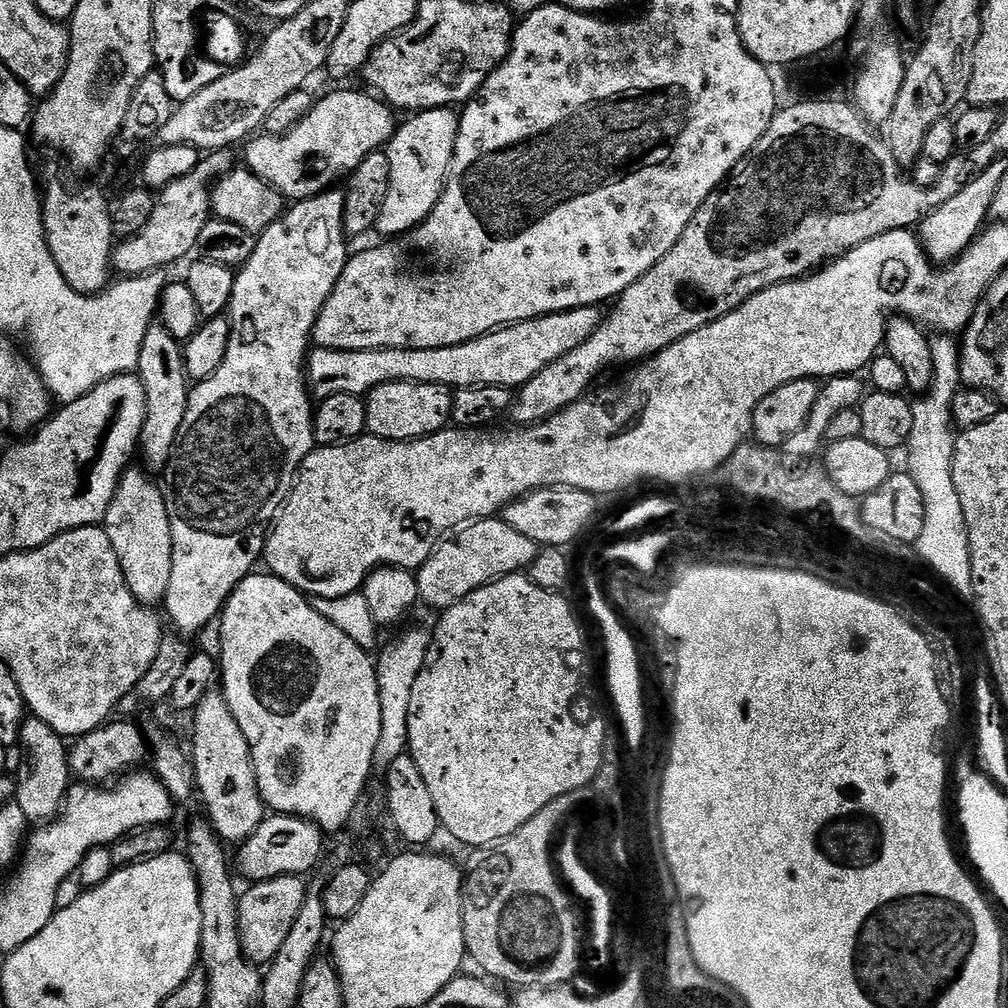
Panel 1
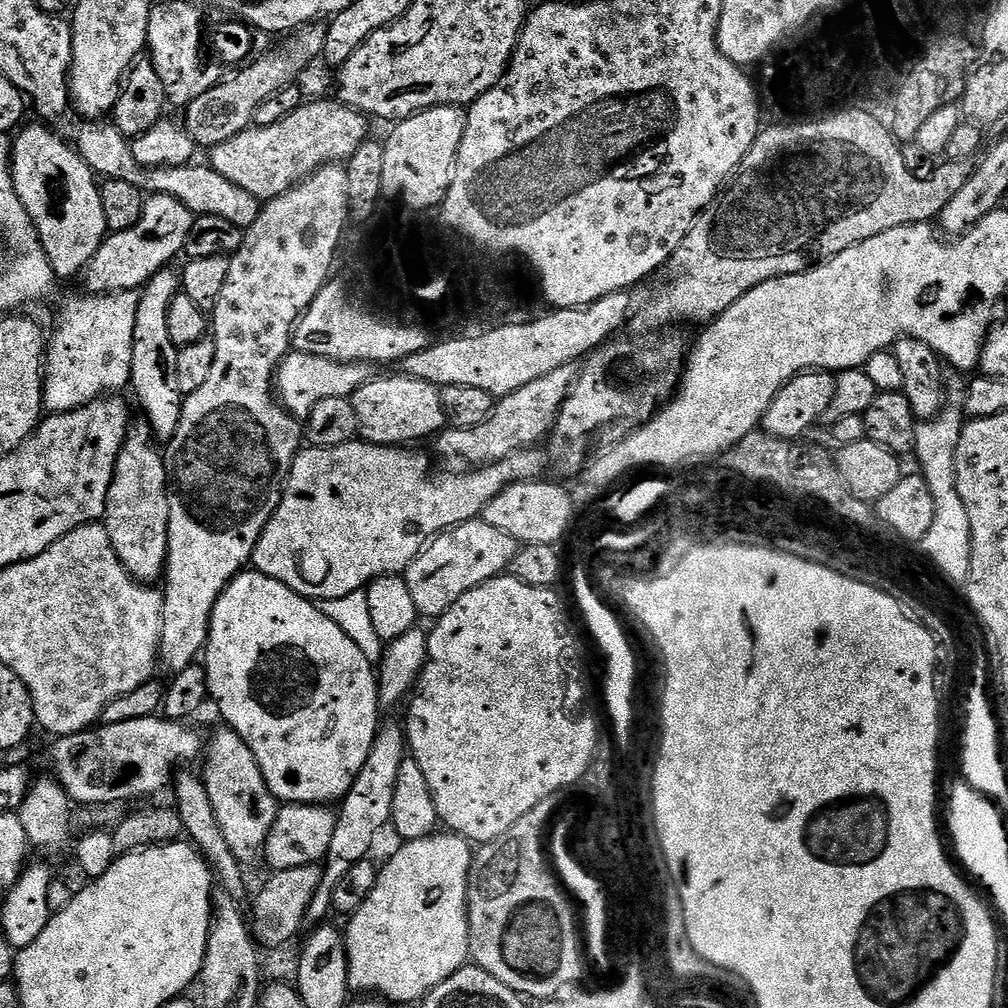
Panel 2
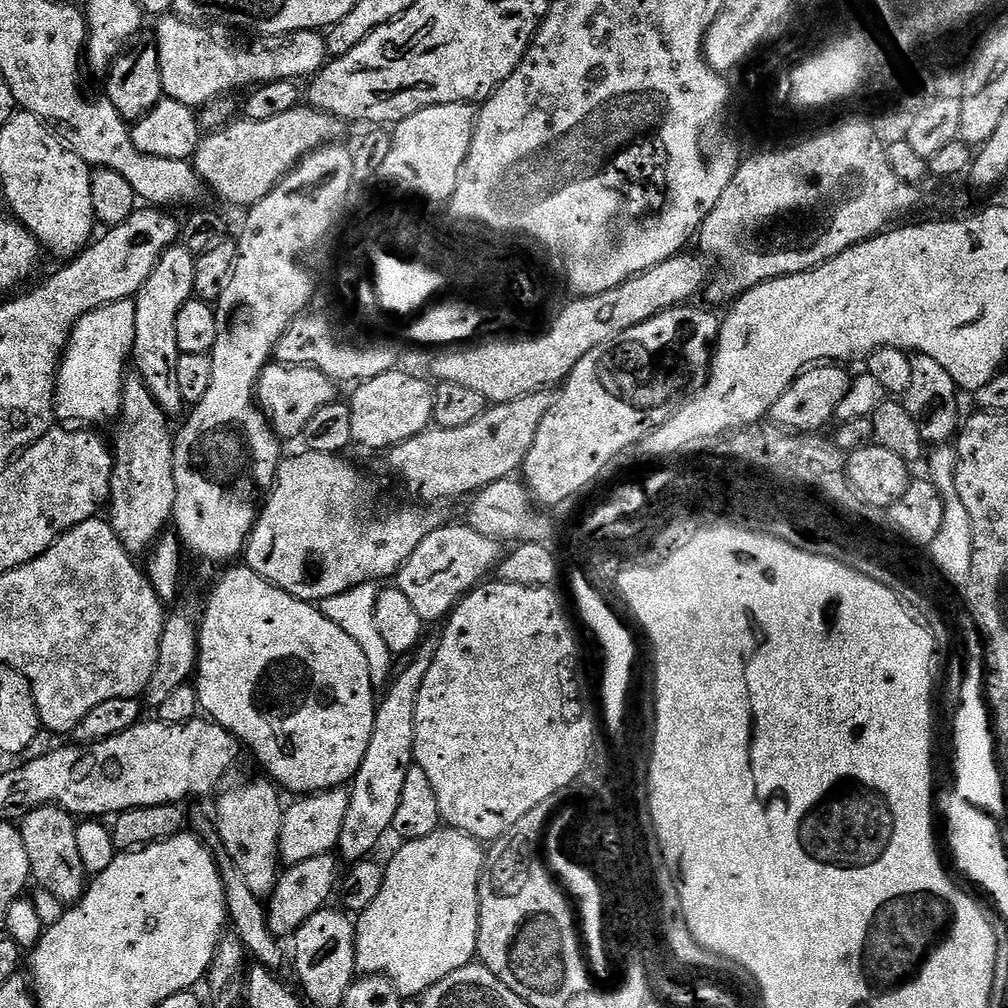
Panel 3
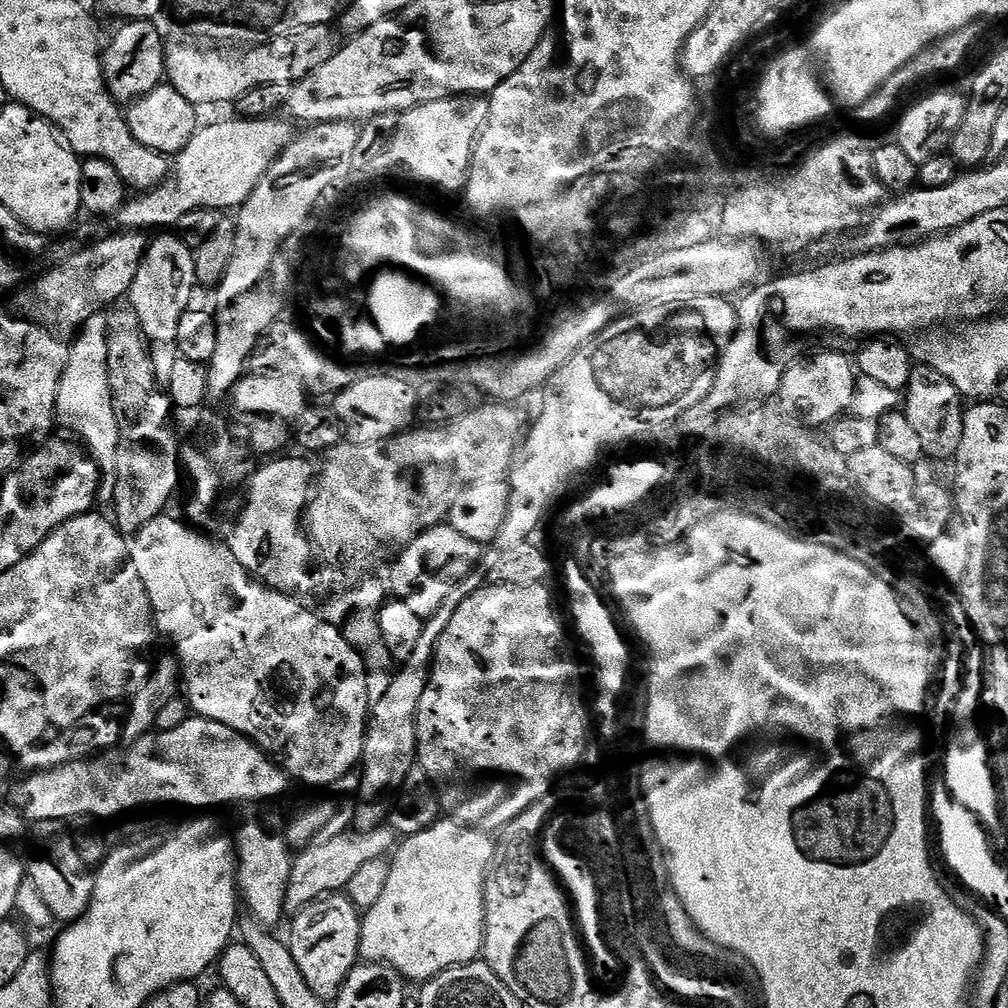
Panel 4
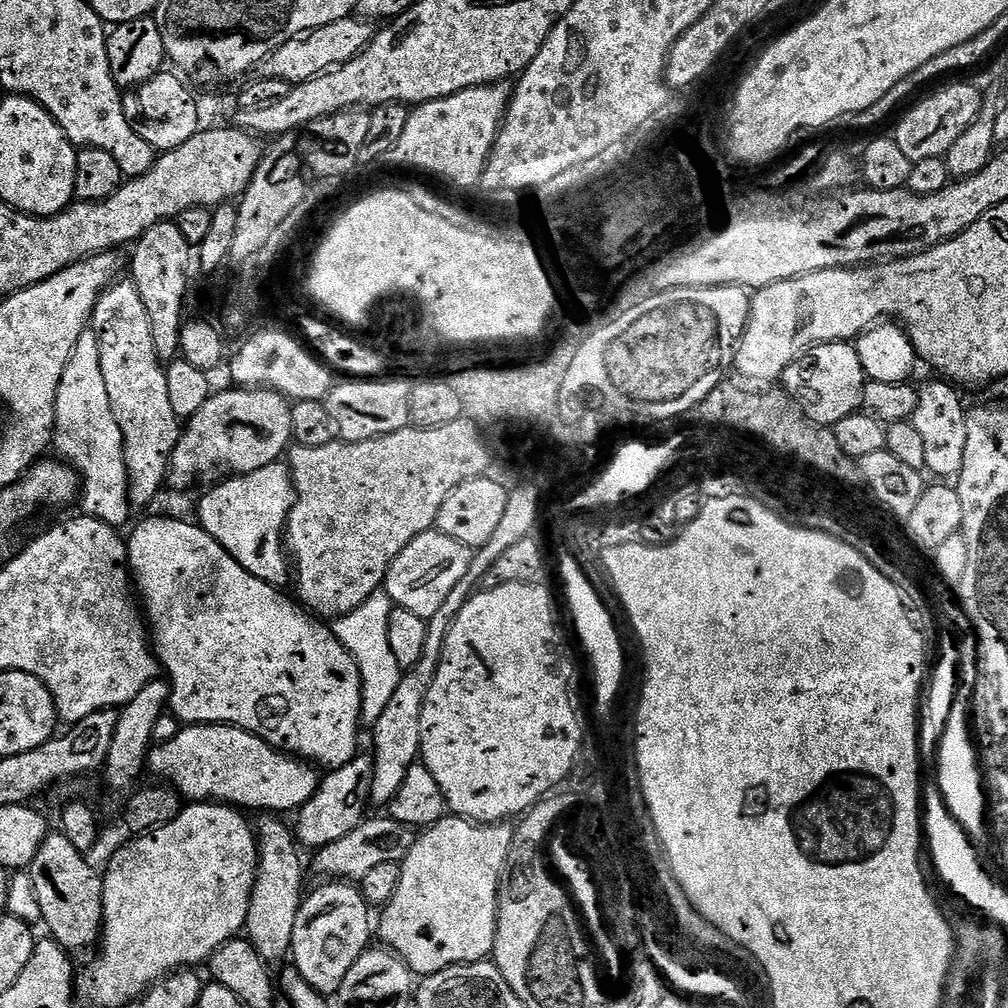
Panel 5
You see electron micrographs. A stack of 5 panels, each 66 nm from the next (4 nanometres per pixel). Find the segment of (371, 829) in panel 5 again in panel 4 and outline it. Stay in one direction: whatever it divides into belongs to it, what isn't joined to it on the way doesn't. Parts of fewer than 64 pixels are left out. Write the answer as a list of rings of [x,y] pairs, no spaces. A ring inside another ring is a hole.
[[[383,826],[369,832],[359,833],[352,830],[338,838],[330,838],[330,842],[325,844],[312,844],[311,847],[303,849],[292,865],[284,903],[285,913],[295,914],[302,911],[306,905],[321,900],[323,896],[343,893],[350,878],[354,878],[354,874],[358,874],[358,870],[362,870],[366,862],[391,857],[397,844],[396,831],[391,826]]]

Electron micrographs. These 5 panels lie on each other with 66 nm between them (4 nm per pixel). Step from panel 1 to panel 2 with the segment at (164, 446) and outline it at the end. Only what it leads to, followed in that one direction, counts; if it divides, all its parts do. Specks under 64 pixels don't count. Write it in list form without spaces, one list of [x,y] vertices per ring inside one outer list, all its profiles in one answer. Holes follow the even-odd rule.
[[[171,267],[163,268],[154,278],[150,278],[142,289],[140,312],[136,315],[136,329],[134,330],[134,350],[132,351],[132,379],[131,391],[136,391],[136,400],[144,407],[146,423],[152,429],[153,437],[157,441],[167,442],[178,430],[180,415],[184,409],[184,397],[178,390],[178,349],[176,343],[170,338],[170,302],[178,295],[182,288],[179,275],[172,273]]]

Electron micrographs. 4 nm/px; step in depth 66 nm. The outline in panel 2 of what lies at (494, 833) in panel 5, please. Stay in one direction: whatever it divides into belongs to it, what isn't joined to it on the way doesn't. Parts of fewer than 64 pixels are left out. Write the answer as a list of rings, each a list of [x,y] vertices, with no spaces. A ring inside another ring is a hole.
[[[433,834],[422,838],[421,840],[409,840],[401,843],[400,849],[385,862],[384,868],[379,869],[376,881],[374,882],[374,890],[370,890],[370,898],[366,898],[366,902],[362,902],[362,906],[358,906],[358,910],[351,913],[347,917],[348,929],[343,929],[344,945],[346,946],[346,954],[348,955],[348,986],[353,993],[356,994],[375,994],[377,997],[383,998],[385,1001],[393,1000],[396,1004],[412,1004],[423,1001],[428,993],[434,991],[439,984],[446,982],[446,978],[450,978],[458,969],[465,967],[469,963],[470,953],[468,950],[468,875],[472,869],[472,857],[474,848],[469,841],[462,836],[455,834],[440,836],[441,834]]]

